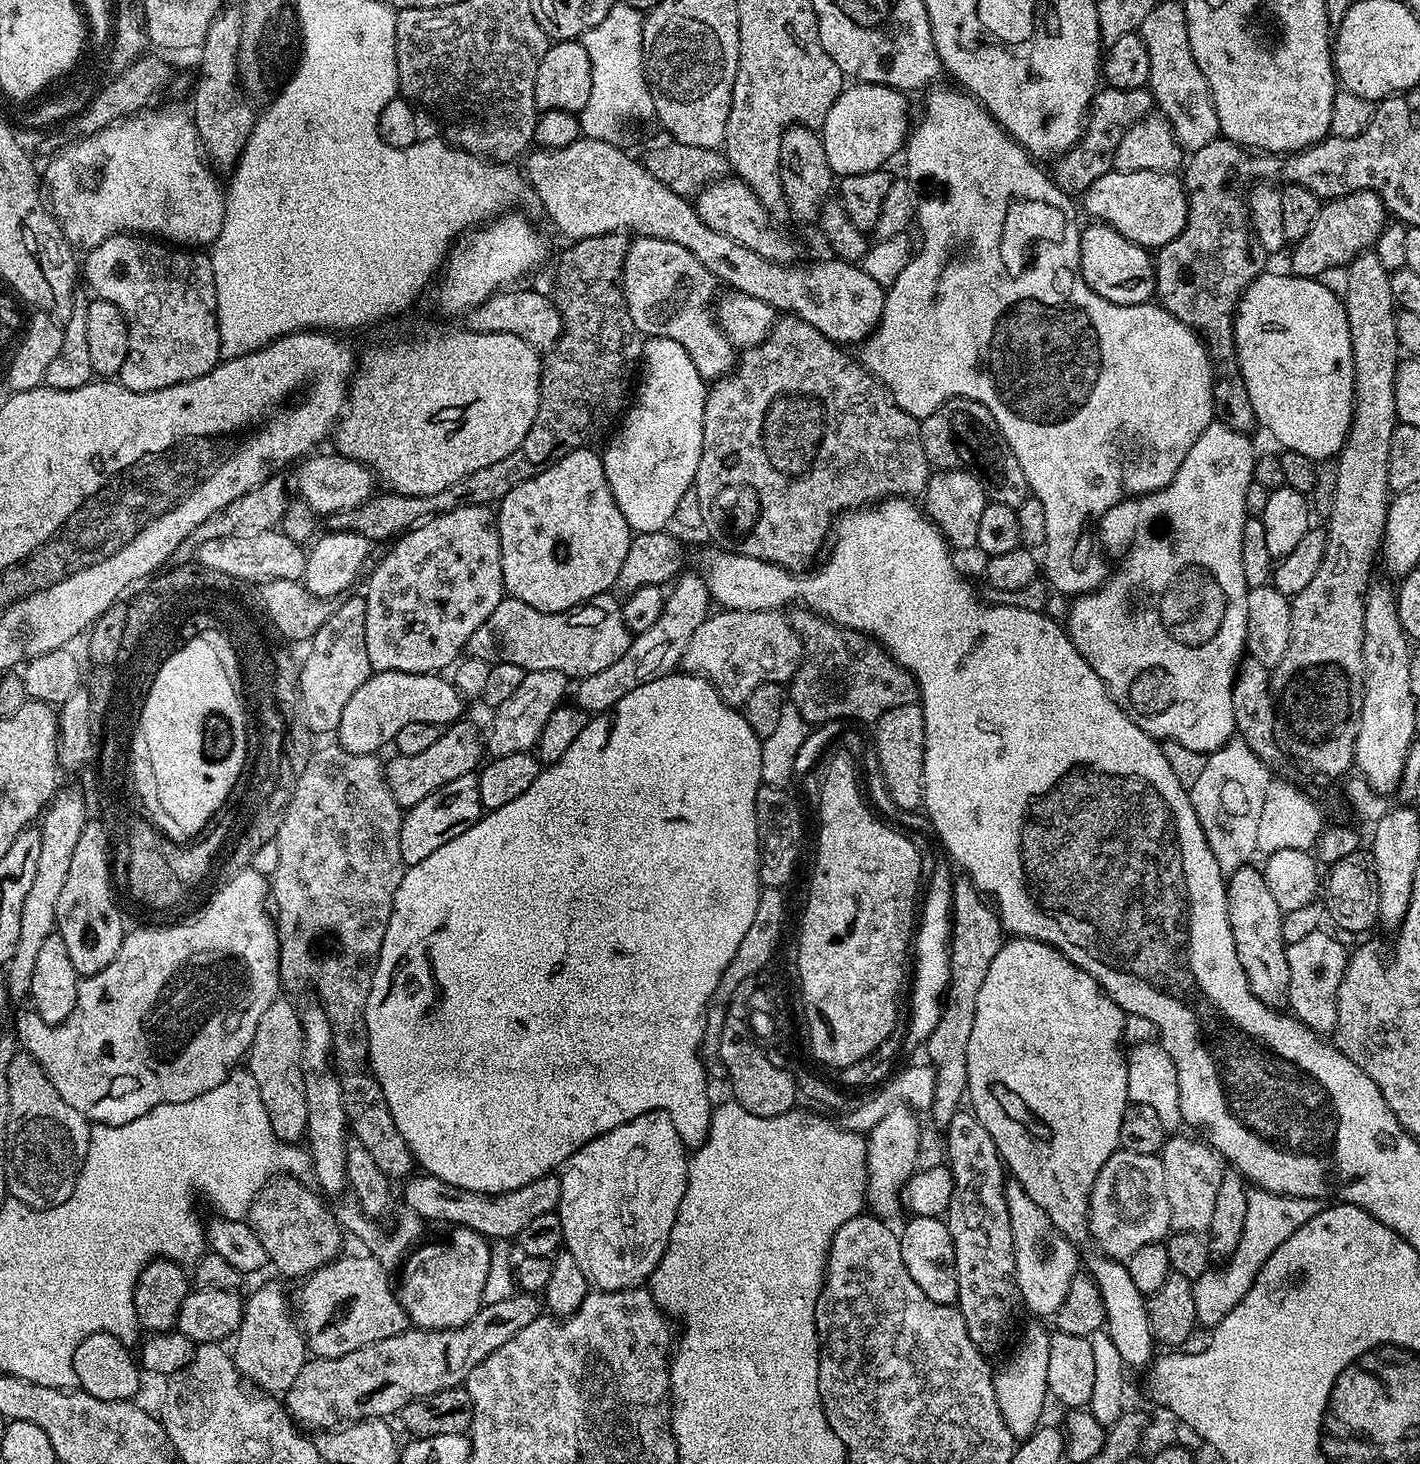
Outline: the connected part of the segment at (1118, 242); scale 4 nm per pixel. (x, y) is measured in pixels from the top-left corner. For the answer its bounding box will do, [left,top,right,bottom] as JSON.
[1080,222,1156,306]

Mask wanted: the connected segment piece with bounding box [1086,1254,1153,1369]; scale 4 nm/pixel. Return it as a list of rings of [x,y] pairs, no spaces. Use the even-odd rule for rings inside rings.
[[[1103,1254],[1095,1255],[1090,1257],[1089,1260],[1087,1257],[1086,1272],[1100,1288],[1102,1302],[1106,1306],[1106,1331],[1110,1334],[1114,1346],[1118,1348],[1118,1354],[1124,1359],[1125,1365],[1129,1369],[1140,1367],[1143,1369],[1153,1355],[1153,1345],[1148,1341],[1152,1331],[1146,1323],[1145,1297],[1140,1295],[1138,1286],[1134,1286],[1134,1281],[1130,1279],[1127,1263],[1112,1260]],[[1132,1340],[1136,1341],[1132,1344]]]

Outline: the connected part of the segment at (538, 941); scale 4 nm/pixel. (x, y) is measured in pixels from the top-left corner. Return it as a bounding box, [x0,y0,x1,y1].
[366,674,762,1194]

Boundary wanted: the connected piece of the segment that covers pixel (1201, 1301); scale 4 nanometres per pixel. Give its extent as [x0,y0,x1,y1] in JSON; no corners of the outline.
[1194,1187,1326,1330]

